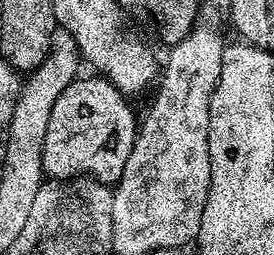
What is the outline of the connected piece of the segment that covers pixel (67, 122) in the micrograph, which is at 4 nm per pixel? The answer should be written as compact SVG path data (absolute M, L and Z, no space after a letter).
M105 77L74 79L56 97L56 105L52 105L52 117L48 117L46 144L42 146L42 170L51 180L77 179L86 177L97 179L107 185L117 184L124 173L124 165L132 153L134 139L138 135L139 120L134 120L134 111L129 107L127 96L116 89L116 85Z

